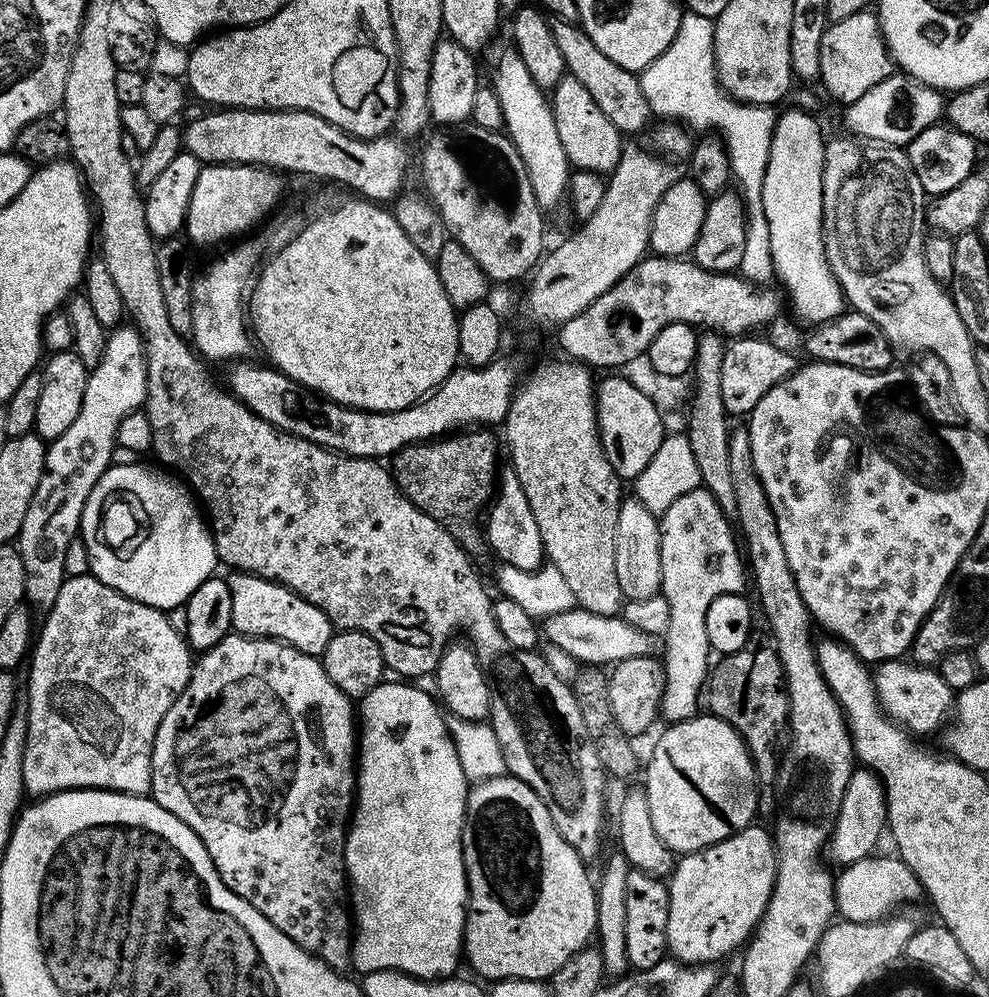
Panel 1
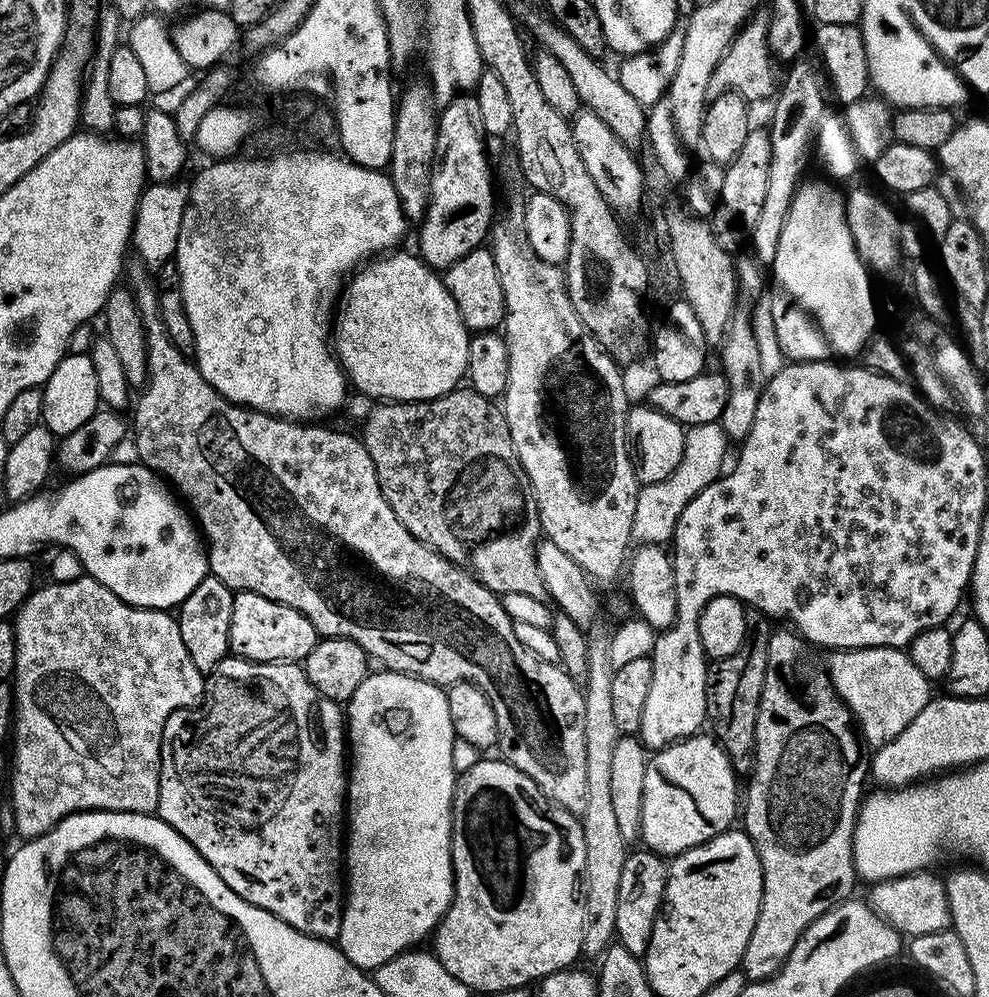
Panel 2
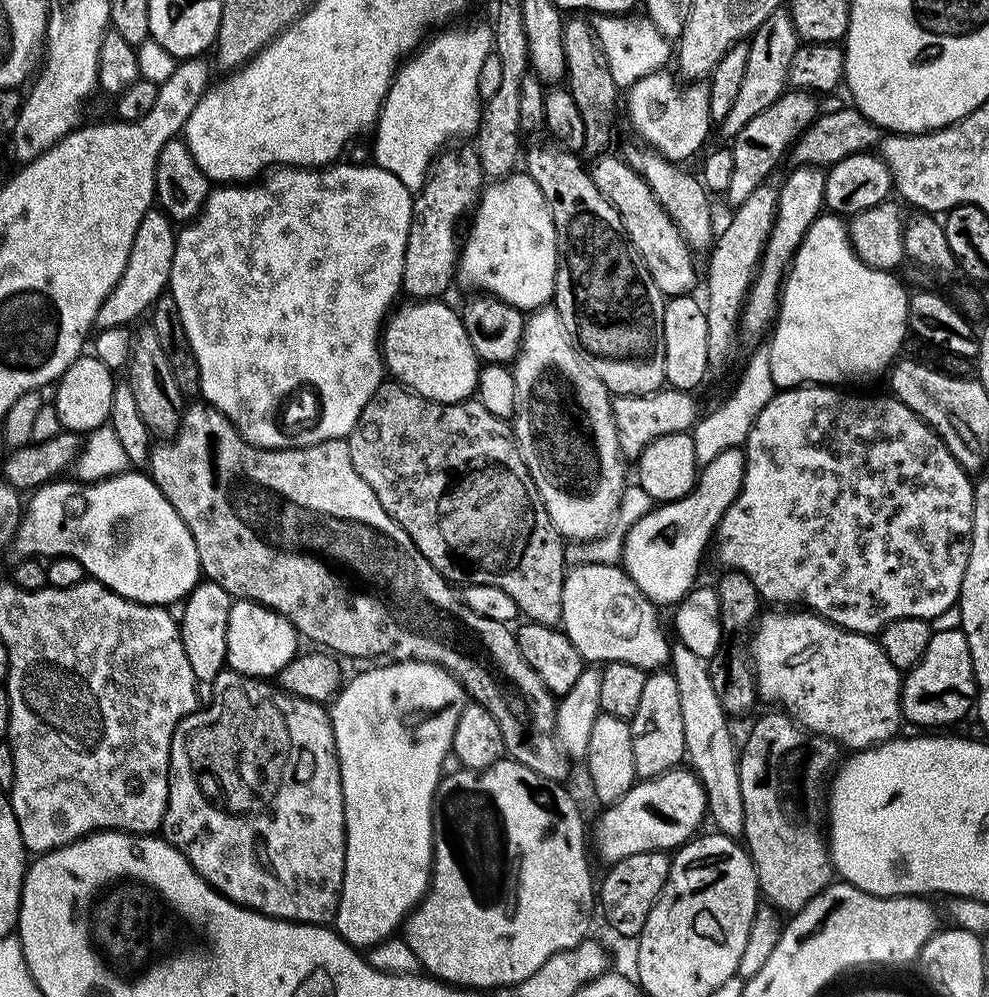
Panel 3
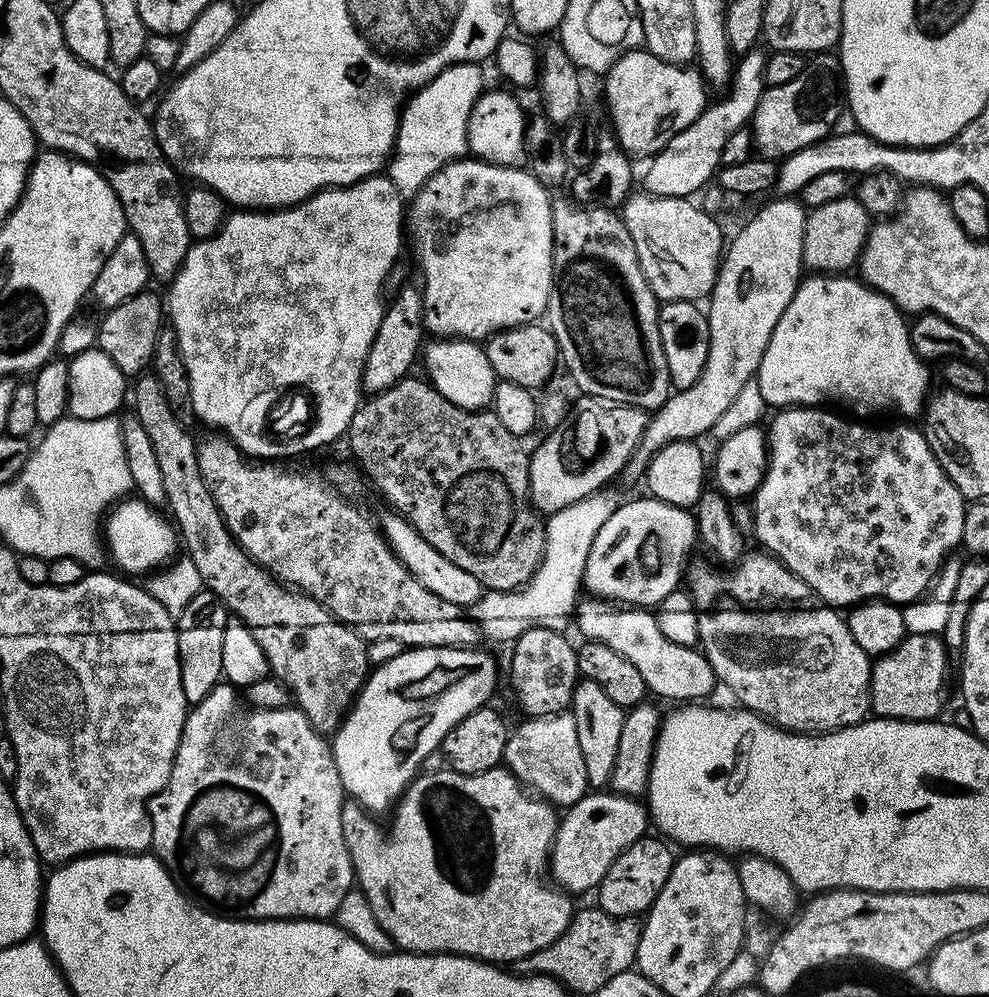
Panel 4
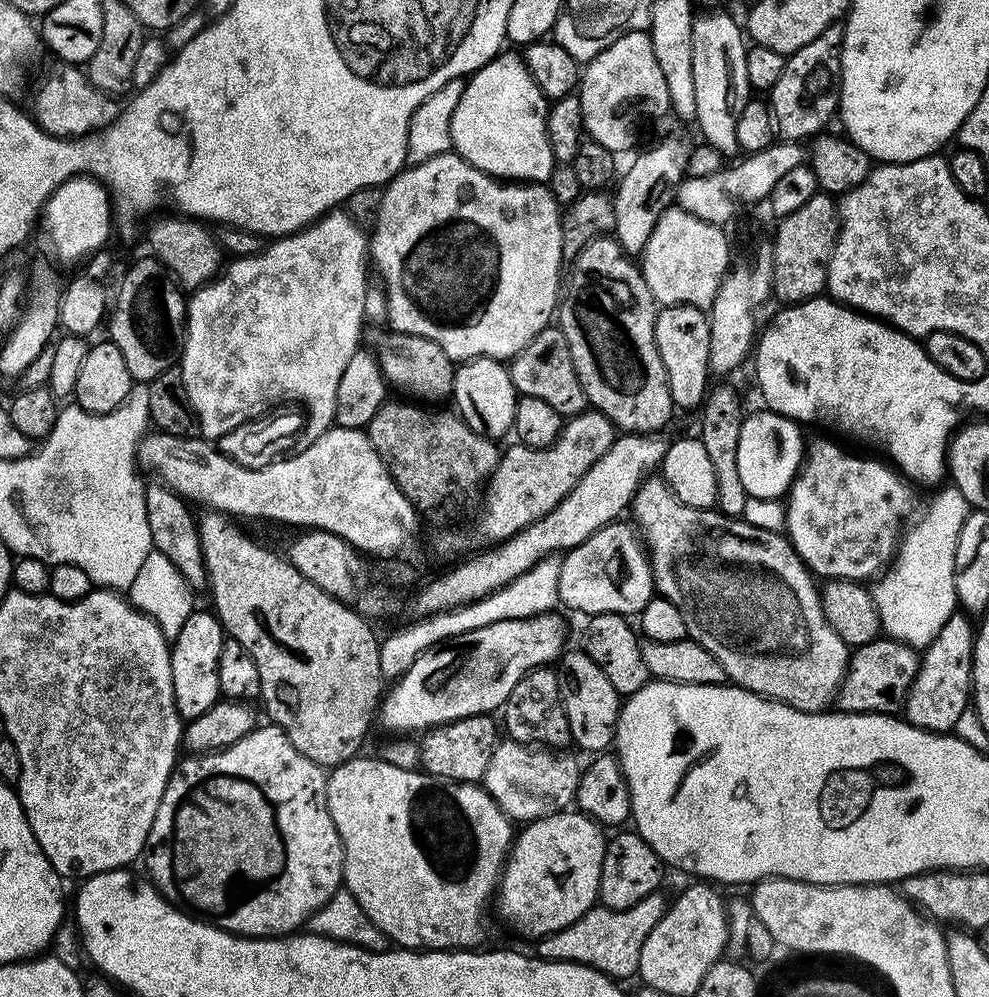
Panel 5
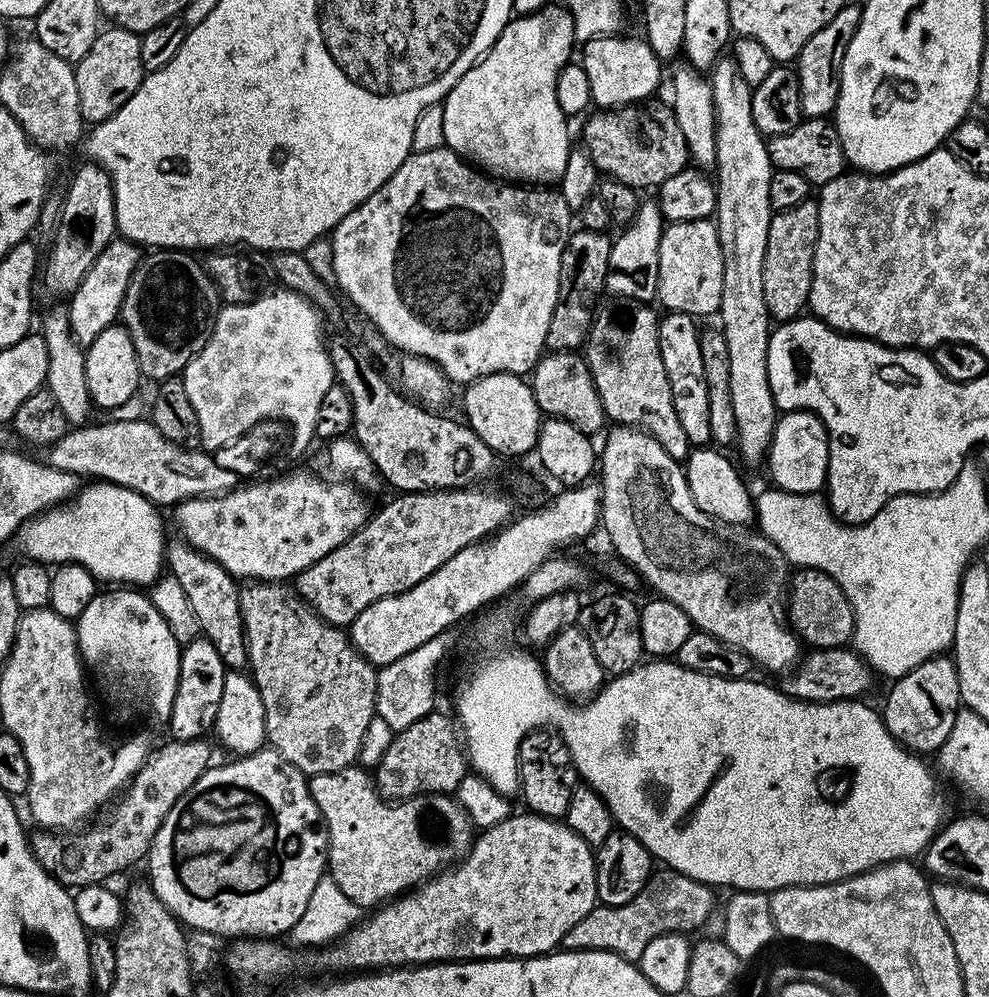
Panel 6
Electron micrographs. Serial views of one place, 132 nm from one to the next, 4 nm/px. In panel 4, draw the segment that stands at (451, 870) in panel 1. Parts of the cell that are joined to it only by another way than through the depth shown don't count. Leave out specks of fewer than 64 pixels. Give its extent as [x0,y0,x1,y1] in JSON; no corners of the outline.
[330,646,500,814]

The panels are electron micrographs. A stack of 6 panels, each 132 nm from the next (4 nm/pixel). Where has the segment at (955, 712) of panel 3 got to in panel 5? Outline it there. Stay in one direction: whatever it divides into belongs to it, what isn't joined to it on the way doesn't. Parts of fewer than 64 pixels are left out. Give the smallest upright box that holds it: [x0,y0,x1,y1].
[835,638,920,713]

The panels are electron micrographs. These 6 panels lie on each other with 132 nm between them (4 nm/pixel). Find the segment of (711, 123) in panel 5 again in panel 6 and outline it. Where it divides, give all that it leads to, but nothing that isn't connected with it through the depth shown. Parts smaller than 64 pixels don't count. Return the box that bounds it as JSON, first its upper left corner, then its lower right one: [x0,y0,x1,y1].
[710,55,778,465]

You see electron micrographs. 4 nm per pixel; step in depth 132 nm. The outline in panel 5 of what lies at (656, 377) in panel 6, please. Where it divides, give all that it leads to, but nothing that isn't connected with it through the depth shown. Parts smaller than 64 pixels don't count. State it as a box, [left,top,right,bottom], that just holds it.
[558,235,674,434]

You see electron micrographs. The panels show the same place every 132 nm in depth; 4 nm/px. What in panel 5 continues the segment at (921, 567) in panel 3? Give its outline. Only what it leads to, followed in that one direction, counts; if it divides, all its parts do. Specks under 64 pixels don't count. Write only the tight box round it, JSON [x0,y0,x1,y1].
[784,440,917,582]

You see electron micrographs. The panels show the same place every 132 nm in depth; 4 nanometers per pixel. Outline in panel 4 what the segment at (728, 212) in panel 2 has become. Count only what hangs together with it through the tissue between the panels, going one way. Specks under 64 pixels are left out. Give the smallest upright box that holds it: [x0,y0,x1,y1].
[750,50,845,162]

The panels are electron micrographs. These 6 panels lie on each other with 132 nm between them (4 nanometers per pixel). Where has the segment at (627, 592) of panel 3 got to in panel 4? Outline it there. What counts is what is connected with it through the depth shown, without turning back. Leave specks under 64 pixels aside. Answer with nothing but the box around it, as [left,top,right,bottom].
[574,598,718,702]

